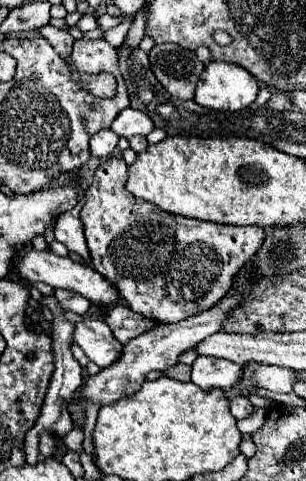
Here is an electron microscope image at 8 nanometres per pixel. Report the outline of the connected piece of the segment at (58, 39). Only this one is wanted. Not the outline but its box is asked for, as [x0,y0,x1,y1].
[36,25,74,60]

